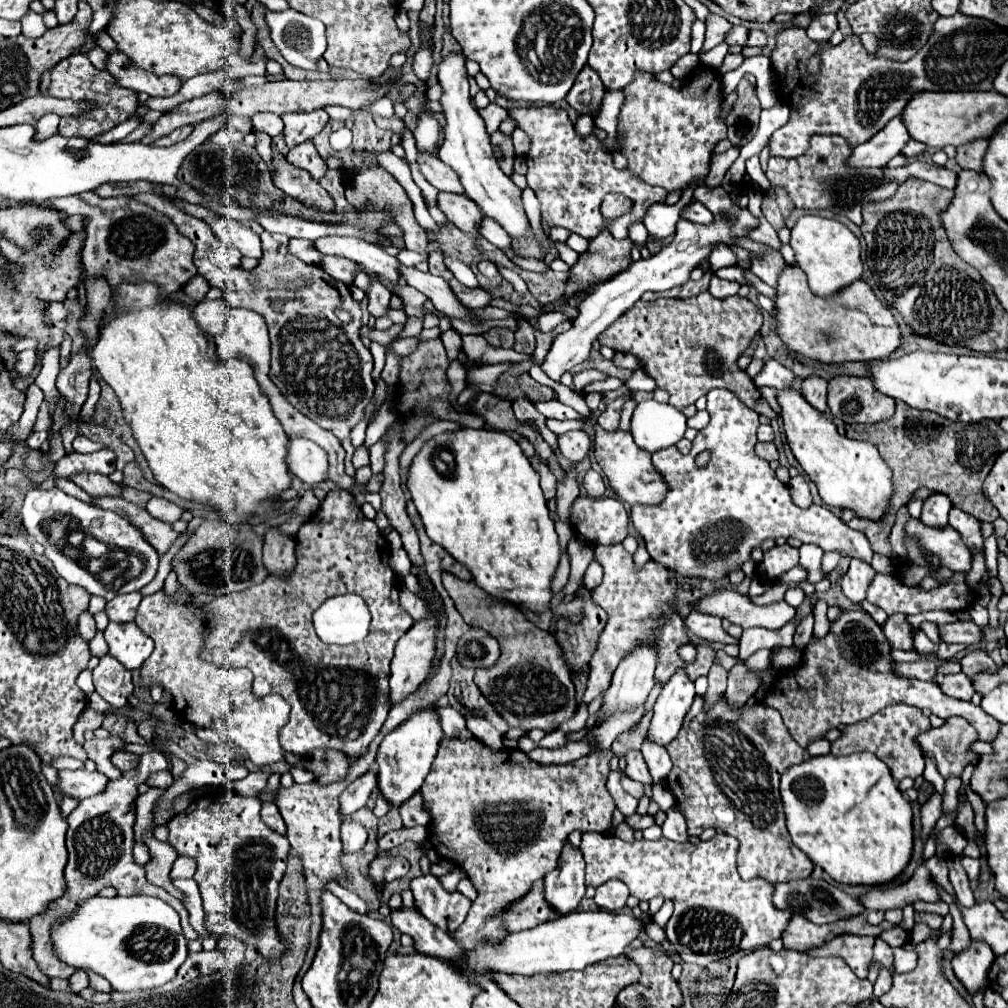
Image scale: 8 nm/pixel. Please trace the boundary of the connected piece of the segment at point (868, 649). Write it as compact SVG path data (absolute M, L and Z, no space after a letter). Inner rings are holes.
M861 608L843 610L831 624L827 636L813 636L805 646L801 662L795 668L779 670L773 686L767 692L763 704L775 708L793 740L807 748L811 742L825 738L825 734L841 724L855 724L867 720L879 710L905 702L909 706L927 708L935 716L947 720L951 716L963 716L979 734L979 740L991 742L997 736L999 722L971 702L949 698L941 692L937 682L921 682L917 678L905 678L895 672L897 662L891 658L891 644L883 634L883 628Z

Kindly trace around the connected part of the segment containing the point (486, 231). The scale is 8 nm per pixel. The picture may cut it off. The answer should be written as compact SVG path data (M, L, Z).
M483 216L483 226L481 226L481 234L485 240L489 240L491 244L495 244L499 250L513 250L511 246L511 238L505 230L499 228L499 224L495 220L489 220L487 216Z

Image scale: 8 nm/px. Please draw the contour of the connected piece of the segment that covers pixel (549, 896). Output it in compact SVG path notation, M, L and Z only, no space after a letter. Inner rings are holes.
M569 842L565 844L559 866L545 876L543 896L557 914L577 910L585 896L585 860L579 848L573 848Z

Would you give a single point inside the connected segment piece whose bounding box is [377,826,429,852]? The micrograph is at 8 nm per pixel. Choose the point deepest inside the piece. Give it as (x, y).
(418, 834)

